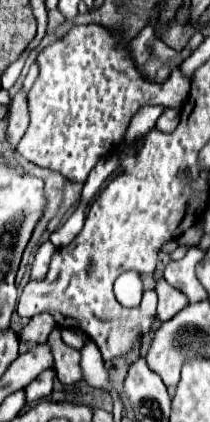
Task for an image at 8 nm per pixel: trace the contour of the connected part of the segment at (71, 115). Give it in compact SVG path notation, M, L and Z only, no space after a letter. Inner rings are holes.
M77 25L71 27L69 33L55 43L47 45L39 57L39 77L29 91L29 111L31 123L27 133L17 145L17 151L37 167L45 167L51 171L59 171L71 183L85 183L87 175L95 167L95 163L109 151L117 149L129 119L145 105L161 105L161 107L181 107L189 95L189 79L179 71L173 69L171 75L163 83L147 81L139 69L135 67L129 51L119 47L121 33L111 31L103 25Z

